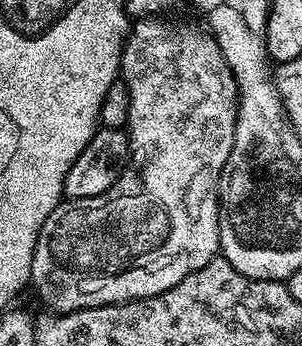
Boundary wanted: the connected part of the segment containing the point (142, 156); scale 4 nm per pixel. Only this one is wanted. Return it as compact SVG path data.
M143 17L139 23L130 28L127 42L123 45L123 61L121 79L129 89L131 104L126 130L131 141L131 157L123 168L119 179L105 193L97 197L84 199L67 199L60 201L49 213L45 225L41 225L41 233L37 237L37 246L33 253L31 266L31 283L37 294L43 298L44 308L55 313L80 311L86 307L104 307L110 303L129 303L133 299L144 299L165 293L165 289L173 289L177 281L189 277L197 269L209 265L209 261L220 254L219 249L219 179L223 176L229 153L235 140L235 122L239 120L239 86L235 83L235 75L230 69L215 36L202 26L190 27L187 23L162 23L158 17Z

